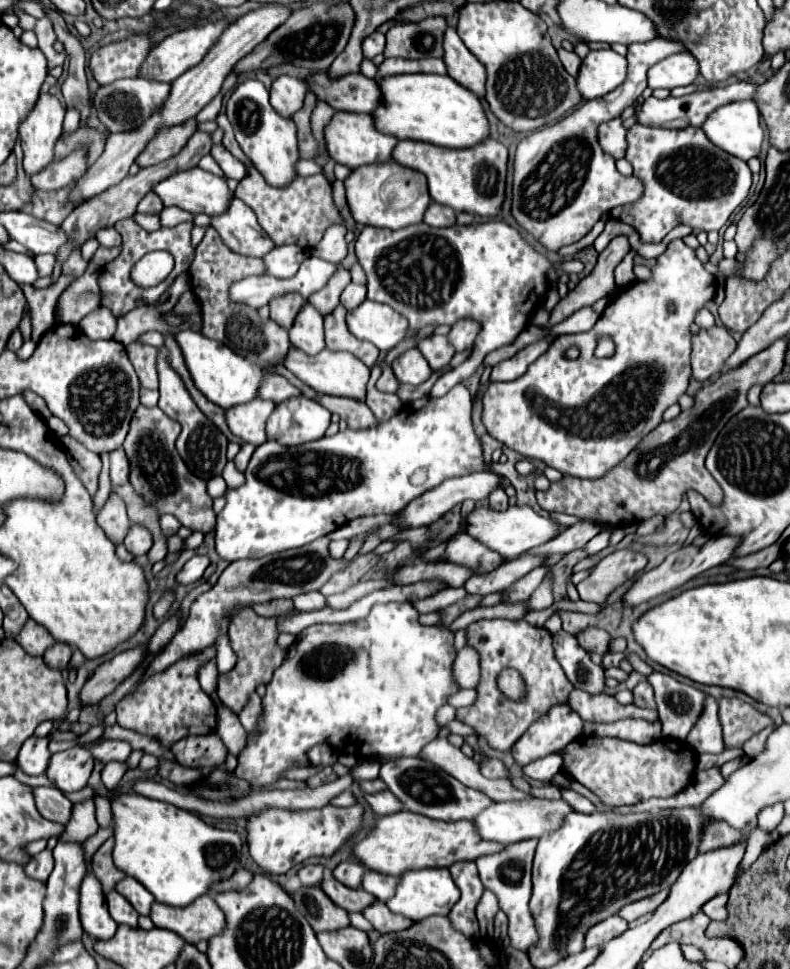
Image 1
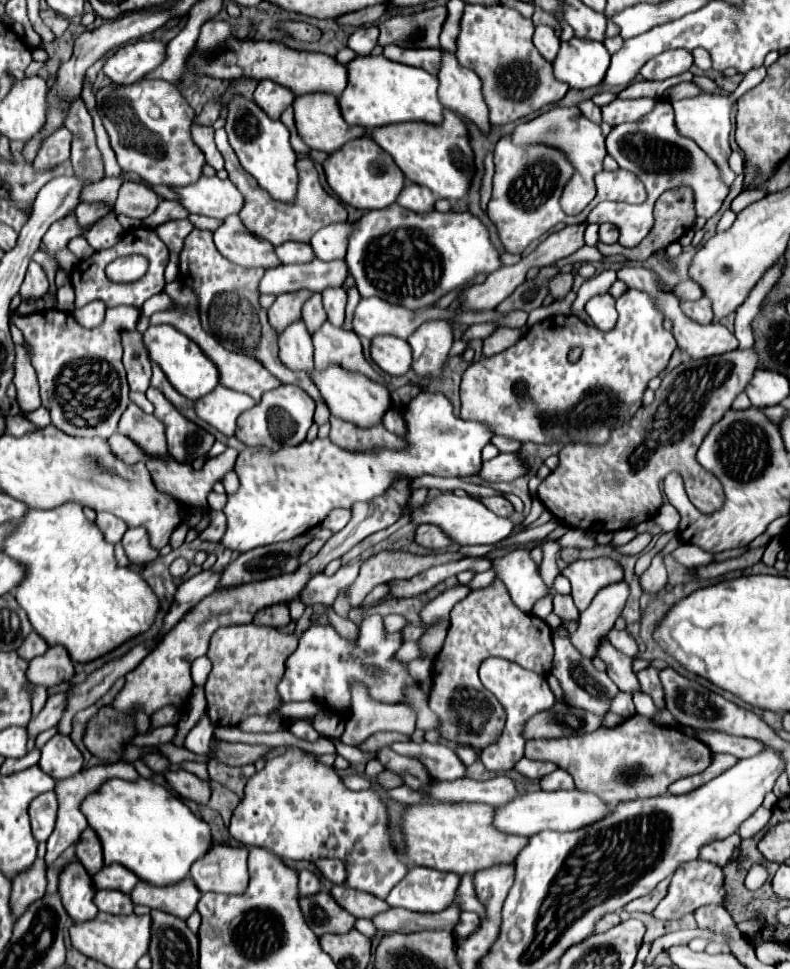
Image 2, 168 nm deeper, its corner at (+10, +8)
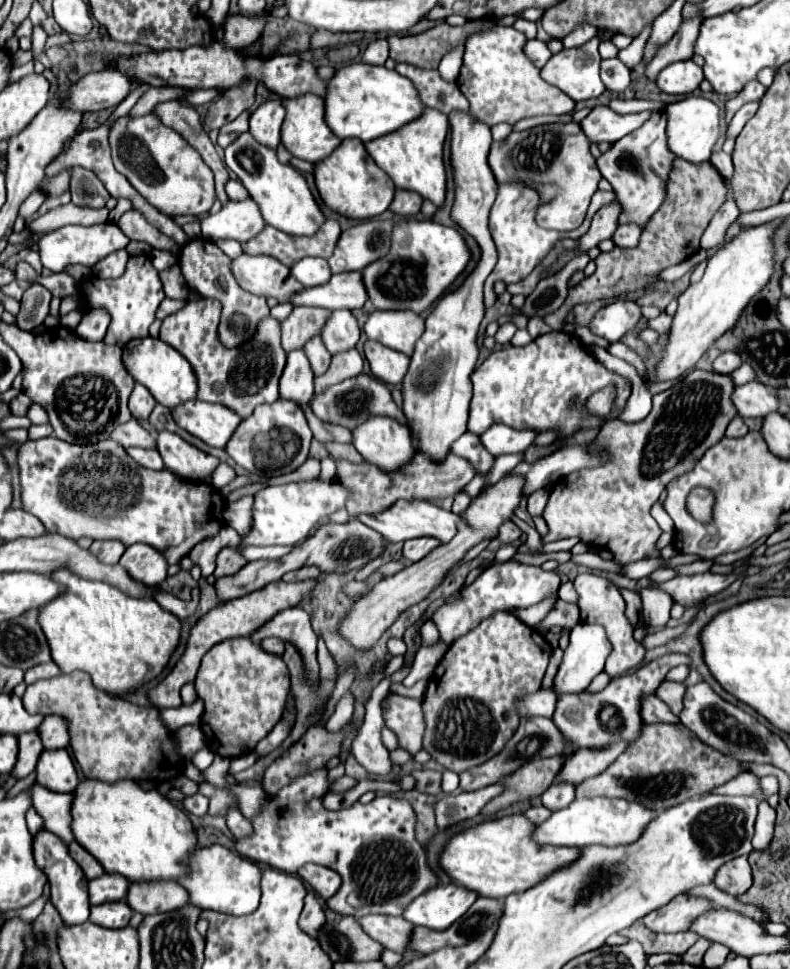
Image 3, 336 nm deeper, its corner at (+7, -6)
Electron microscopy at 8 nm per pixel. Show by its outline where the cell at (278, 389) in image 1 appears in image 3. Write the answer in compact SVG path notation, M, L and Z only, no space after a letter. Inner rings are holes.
M216 299L186 301L180 311L162 321L160 339L170 343L190 361L198 377L198 399L208 403L226 403L226 407L246 419L258 405L274 403L278 399L278 379L286 365L286 353L280 345L280 323L266 317L248 343L238 349L226 349L218 341L218 319L220 303Z

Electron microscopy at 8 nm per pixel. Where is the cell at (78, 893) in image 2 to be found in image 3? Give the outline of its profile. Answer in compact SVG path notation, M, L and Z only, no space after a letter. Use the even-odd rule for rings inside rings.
M40 831L34 837L34 859L36 865L46 873L46 877L50 879L50 901L54 903L54 907L58 909L62 921L66 925L82 925L88 921L90 917L90 905L88 905L88 881L82 875L82 869L78 867L78 863L70 857L68 847L62 843L62 839L58 839L56 835L52 835L50 831Z

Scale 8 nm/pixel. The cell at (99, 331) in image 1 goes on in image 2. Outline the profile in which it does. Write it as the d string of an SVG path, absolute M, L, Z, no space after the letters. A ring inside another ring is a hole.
M91 301L89 305L81 307L81 309L75 309L73 311L73 317L77 319L79 325L87 327L87 329L93 329L93 327L99 327L105 319L105 305L103 301Z

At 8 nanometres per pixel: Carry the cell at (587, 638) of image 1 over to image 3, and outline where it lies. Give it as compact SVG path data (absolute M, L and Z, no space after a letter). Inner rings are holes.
M644 695L640 703L640 715L644 723L678 723L678 717L656 695Z

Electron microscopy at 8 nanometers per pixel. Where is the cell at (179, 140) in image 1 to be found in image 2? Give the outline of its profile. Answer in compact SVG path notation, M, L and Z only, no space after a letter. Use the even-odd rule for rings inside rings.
M167 81L107 85L97 91L97 111L123 171L137 173L147 183L165 187L187 187L203 175L205 157L191 141L189 131L195 113L175 85Z

